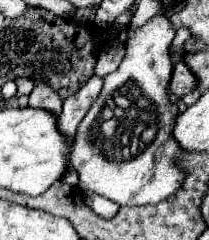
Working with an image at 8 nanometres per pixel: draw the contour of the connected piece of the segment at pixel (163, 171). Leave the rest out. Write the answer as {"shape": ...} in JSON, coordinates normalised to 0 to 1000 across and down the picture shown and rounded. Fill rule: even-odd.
{"shape":[[[737,67],[675,113],[617,117],[612,154],[579,275],[502,317],[474,408],[368,533],[340,675],[397,792],[445,792],[569,858],[684,858],[828,817],[885,750],[885,717],[837,675],[876,617],[828,583],[828,517],[856,467],[799,392],[828,308],[809,192],[837,117],[789,67]],[[502,458],[589,458],[589,492],[483,500],[474,483]]]}

